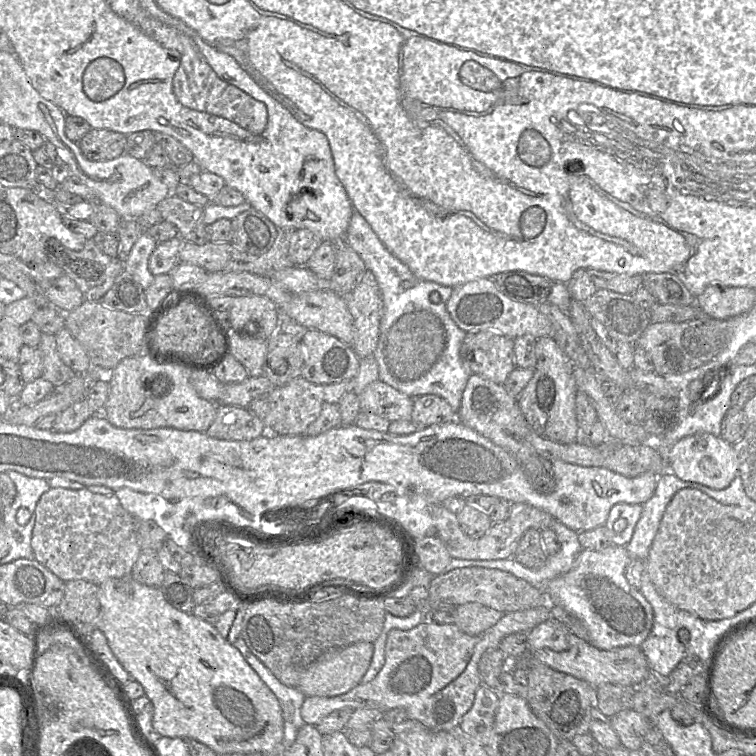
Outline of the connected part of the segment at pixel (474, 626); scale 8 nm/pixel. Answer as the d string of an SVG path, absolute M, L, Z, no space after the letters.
M480 603L457 606L456 624L468 635L478 635L495 625L504 613Z

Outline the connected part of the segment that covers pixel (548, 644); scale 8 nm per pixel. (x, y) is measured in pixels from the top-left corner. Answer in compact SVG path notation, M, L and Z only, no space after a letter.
M554 617L539 624L528 633L529 652L550 649L556 652L568 648L569 629Z

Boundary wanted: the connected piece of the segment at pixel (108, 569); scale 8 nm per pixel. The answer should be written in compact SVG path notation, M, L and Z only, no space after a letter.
M50 488L47 492L42 494L37 502L31 547L33 549L34 559L62 581L85 580L96 585L99 585L108 579L122 578L124 576L131 575L132 569L142 552L136 536L136 519L122 507L115 496L96 494L88 490L72 490L65 488Z

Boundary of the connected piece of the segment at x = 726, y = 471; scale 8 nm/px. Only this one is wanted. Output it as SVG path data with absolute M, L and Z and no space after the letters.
M709 433L694 434L679 440L668 452L668 470L683 481L695 482L715 490L729 486L738 475L739 460L733 445Z

